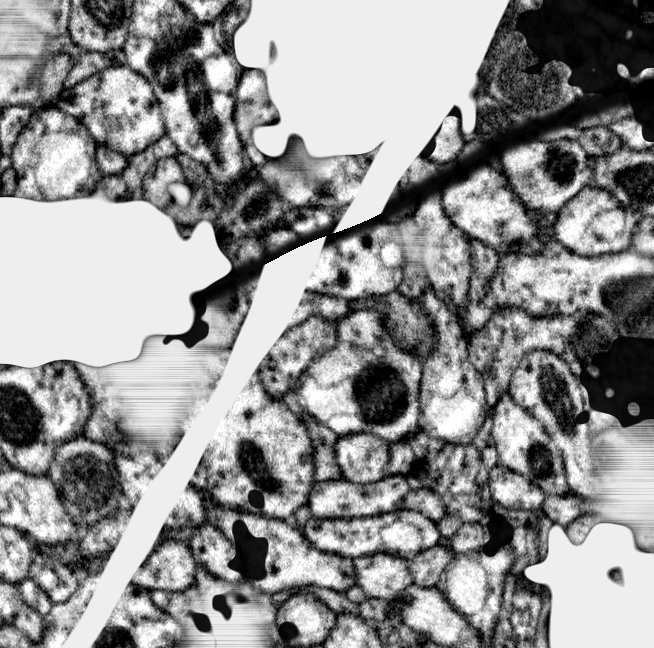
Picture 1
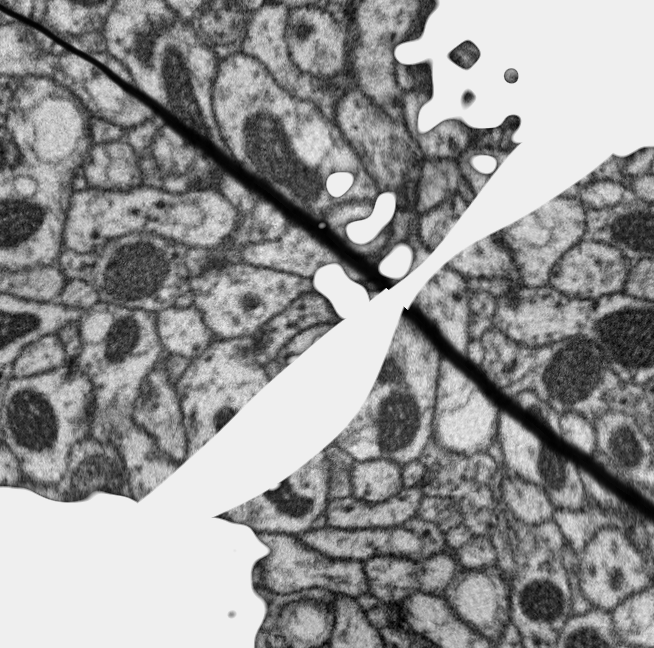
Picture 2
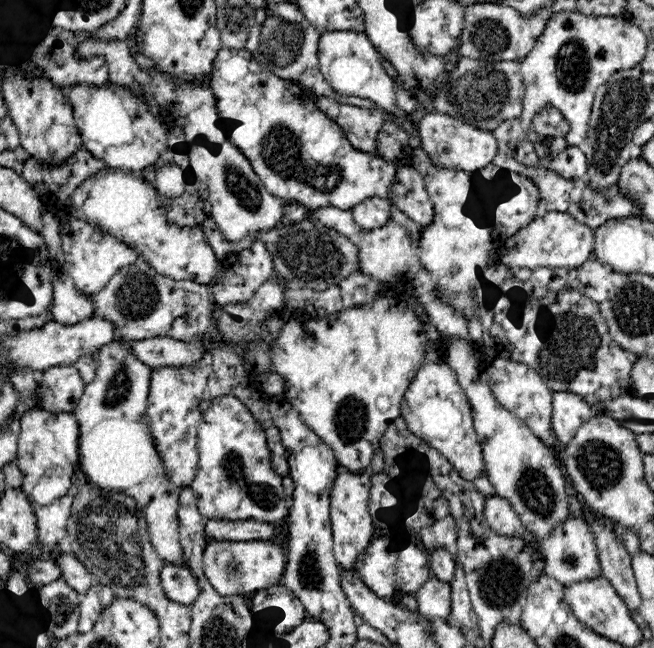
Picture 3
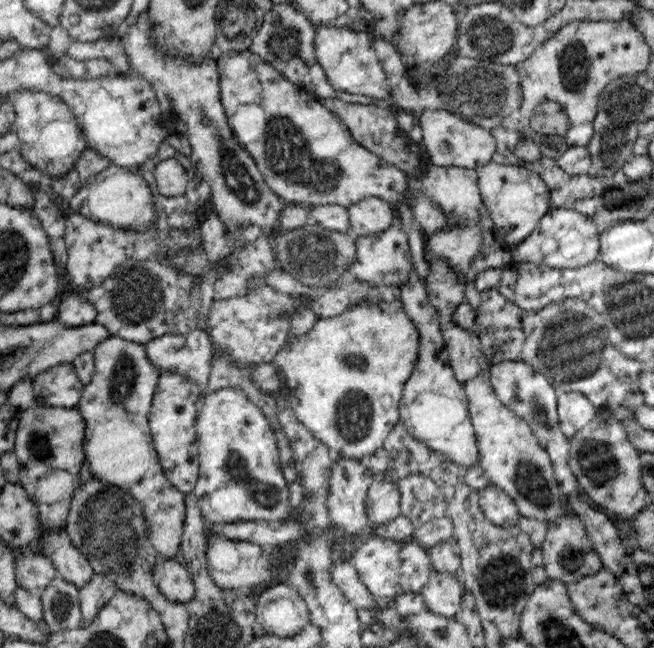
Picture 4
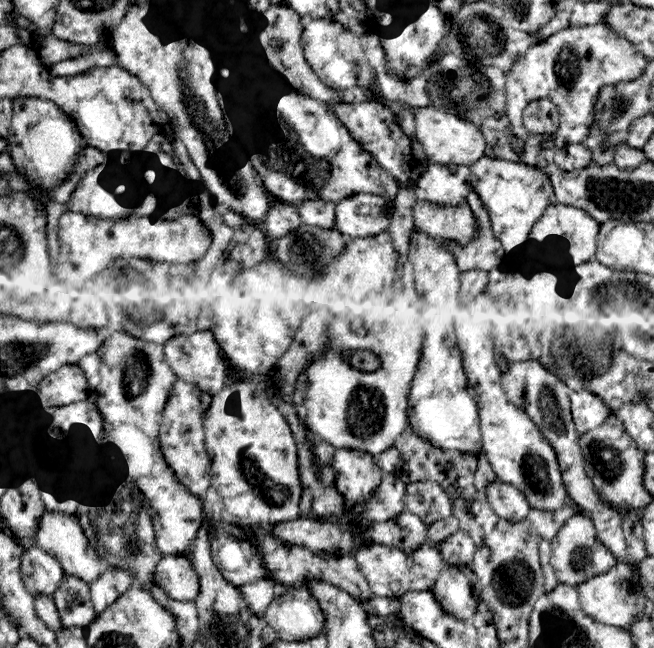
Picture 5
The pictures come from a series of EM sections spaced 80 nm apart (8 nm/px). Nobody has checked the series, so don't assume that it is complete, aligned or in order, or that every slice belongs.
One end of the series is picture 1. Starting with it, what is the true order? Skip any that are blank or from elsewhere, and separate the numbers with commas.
1, 2, 5, 4, 3

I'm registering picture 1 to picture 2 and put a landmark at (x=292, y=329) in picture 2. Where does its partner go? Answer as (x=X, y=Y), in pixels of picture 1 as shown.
(x=303, y=353)

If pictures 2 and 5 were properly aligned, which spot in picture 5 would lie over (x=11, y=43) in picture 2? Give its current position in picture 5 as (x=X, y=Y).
(x=14, y=68)

